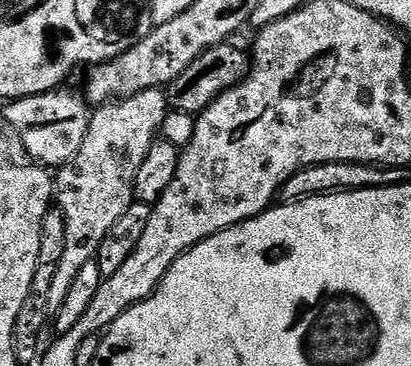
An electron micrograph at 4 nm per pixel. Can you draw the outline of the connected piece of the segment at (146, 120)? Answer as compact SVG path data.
M148 88L125 100L102 104L90 115L87 138L83 140L83 146L79 146L79 154L64 164L55 176L55 204L67 222L67 246L63 246L63 258L59 258L55 279L51 281L50 313L56 314L60 310L79 270L96 261L99 246L103 246L103 238L107 238L111 226L115 226L115 222L119 222L119 218L123 218L125 211L134 204L133 191L135 178L139 178L139 166L143 166L147 150L151 150L154 140L158 139L159 130L170 110L168 95L162 89Z

